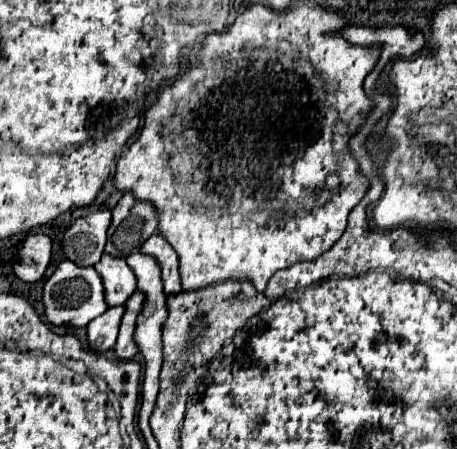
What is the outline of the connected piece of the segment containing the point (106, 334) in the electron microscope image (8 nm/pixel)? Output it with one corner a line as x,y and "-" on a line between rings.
113,306
105,314
101,314
89,322
87,338
89,338
89,344
93,350
107,352
109,348
115,346
117,334
119,334
119,324
121,324
121,314
125,314
125,306

